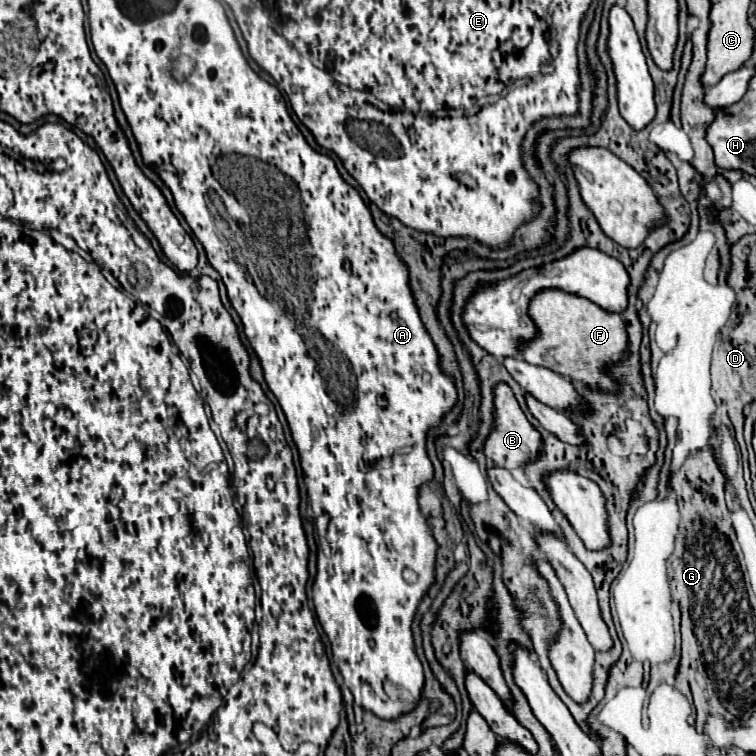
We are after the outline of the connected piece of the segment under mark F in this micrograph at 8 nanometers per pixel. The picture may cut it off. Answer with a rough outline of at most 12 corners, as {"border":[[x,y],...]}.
{"border":[[560,288],[528,304],[520,356],[616,392],[620,314]]}

